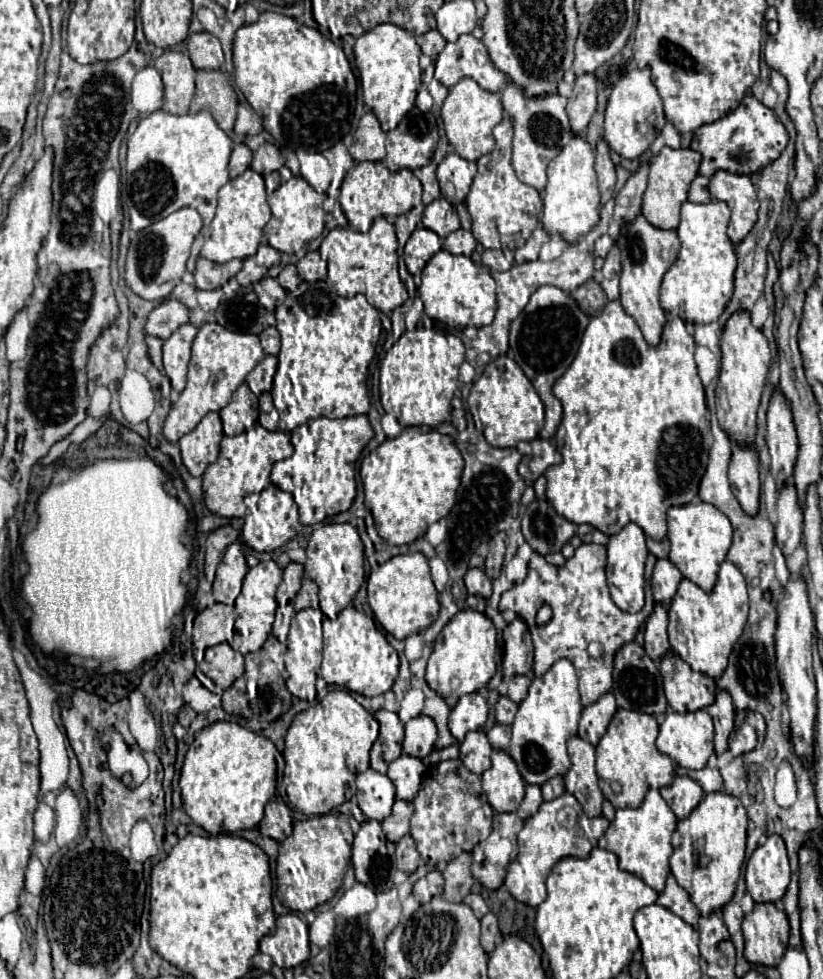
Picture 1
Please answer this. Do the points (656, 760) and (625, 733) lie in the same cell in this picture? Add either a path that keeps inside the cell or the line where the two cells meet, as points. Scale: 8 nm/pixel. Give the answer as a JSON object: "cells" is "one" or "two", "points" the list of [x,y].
{"cells":"one","points":[[641,749]]}

